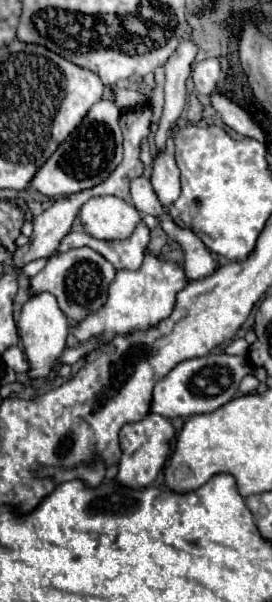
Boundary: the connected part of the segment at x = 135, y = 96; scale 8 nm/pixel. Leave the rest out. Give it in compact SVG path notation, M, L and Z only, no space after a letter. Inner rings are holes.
M113 88L113 92L115 92L115 102L117 102L117 106L119 106L121 110L125 110L125 108L139 108L141 104L147 102L145 96L141 96L141 94L135 92L135 90Z

